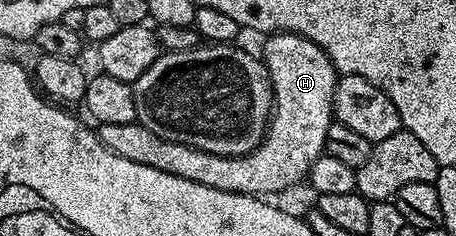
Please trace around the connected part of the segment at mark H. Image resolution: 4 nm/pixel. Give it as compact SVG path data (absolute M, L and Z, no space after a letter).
M273 32L262 51L264 67L272 83L272 115L260 145L244 156L219 156L180 142L158 138L154 130L141 124L121 122L99 125L98 135L106 150L114 150L118 158L138 162L138 166L154 166L166 174L210 186L214 190L243 192L245 196L271 197L271 192L284 192L307 177L310 166L325 155L326 134L334 122L332 99L338 79L336 67L314 42L293 32Z

